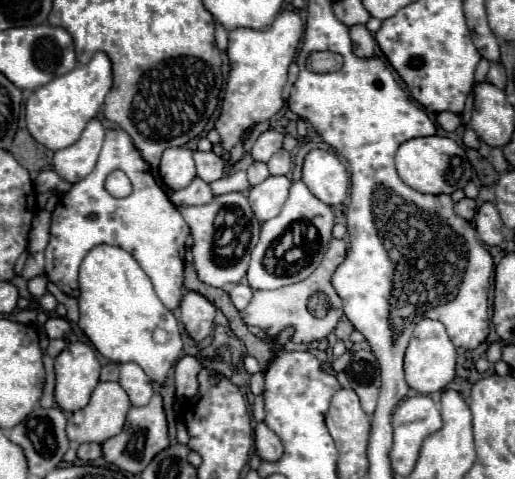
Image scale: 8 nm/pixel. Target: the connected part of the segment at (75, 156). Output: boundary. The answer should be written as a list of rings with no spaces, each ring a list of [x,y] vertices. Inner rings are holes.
[[[96,118],[90,120],[86,124],[82,136],[78,138],[78,142],[74,142],[72,146],[62,148],[54,154],[54,158],[52,158],[54,172],[70,184],[86,178],[96,166],[96,160],[98,160],[102,142],[104,142],[104,134],[106,134],[106,130],[100,124],[100,120],[96,120]]]

